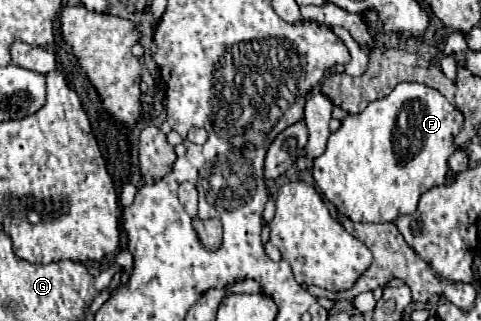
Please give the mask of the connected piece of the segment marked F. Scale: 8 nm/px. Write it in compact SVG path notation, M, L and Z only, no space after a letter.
M405 81L405 83L399 83L387 97L369 103L369 105L365 107L365 111L361 111L359 115L347 115L347 117L343 119L341 127L339 127L335 133L331 133L325 153L315 159L315 165L313 165L313 179L315 179L317 187L319 187L319 191L321 191L343 215L347 215L351 221L363 221L363 223L391 223L391 221L395 221L395 219L401 217L401 215L415 213L415 207L417 207L419 197L421 197L427 189L431 189L431 187L435 187L435 185L443 185L443 183L447 181L447 171L449 171L449 165L447 165L447 163L449 163L449 157L451 157L453 151L455 151L455 143L453 143L453 141L455 141L455 137L459 135L461 127L463 127L463 115L461 115L461 111L455 109L437 89L431 89L431 87L423 85L423 83L407 83L407 81Z

